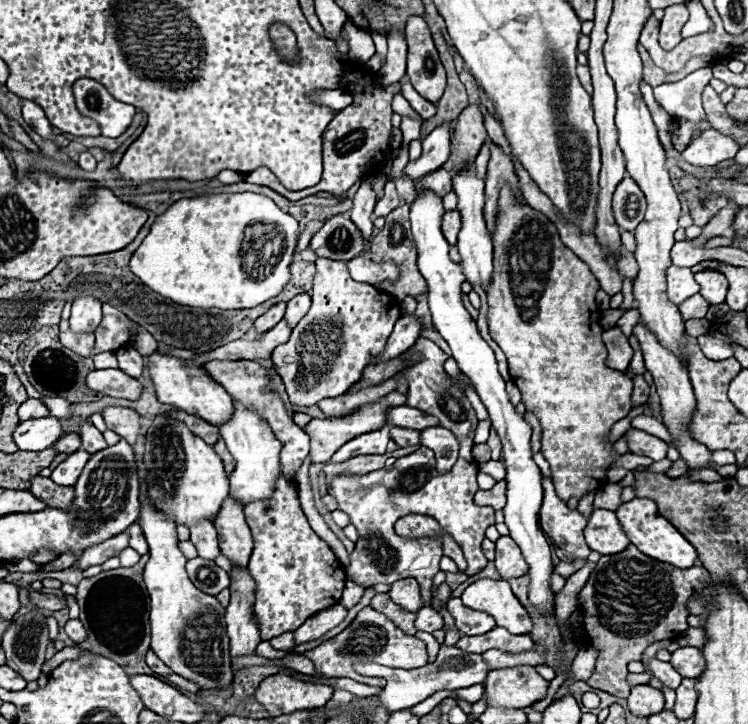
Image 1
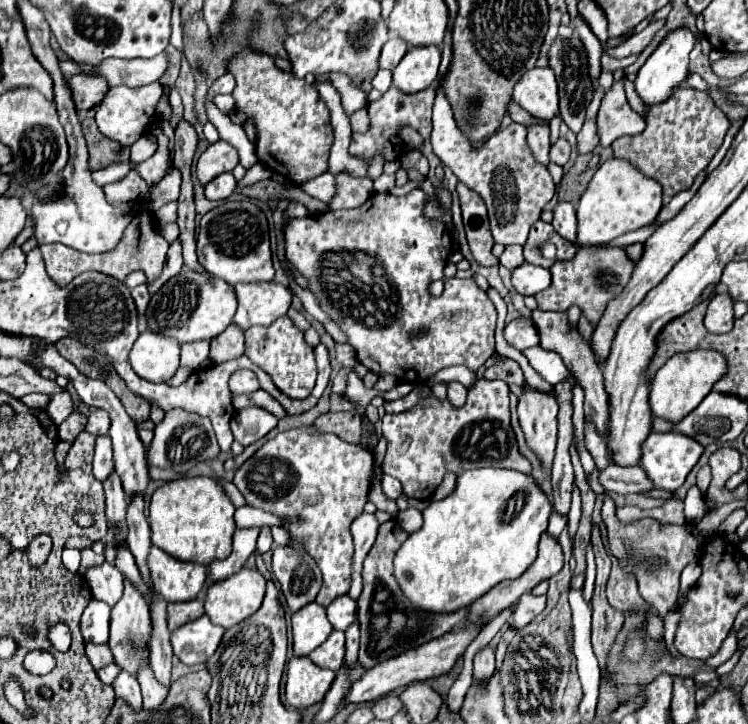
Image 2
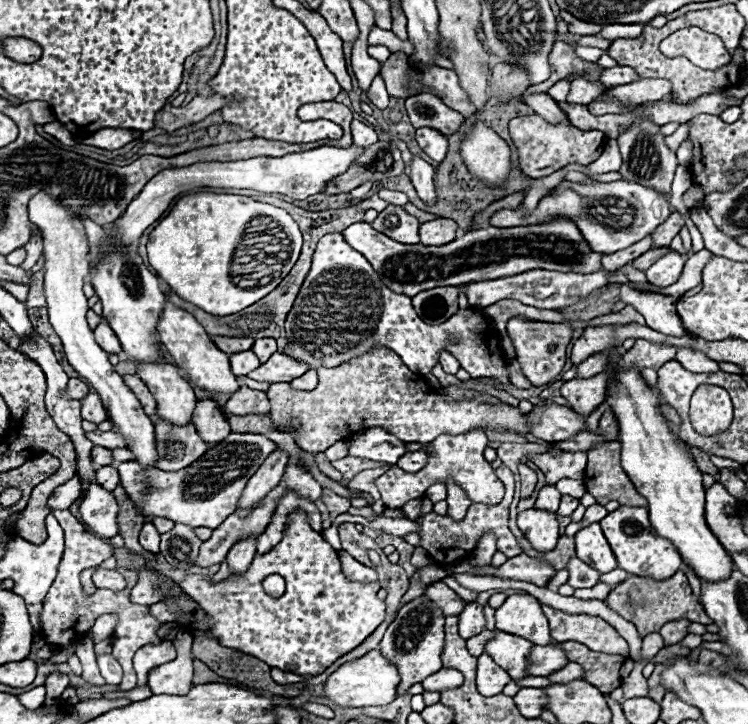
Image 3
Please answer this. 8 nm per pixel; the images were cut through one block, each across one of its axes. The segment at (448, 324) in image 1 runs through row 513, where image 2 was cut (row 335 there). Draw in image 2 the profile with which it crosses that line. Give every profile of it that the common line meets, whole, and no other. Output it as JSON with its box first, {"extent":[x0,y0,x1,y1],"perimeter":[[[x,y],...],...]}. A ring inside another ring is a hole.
{"extent":[504,318,540,350],"perimeter":[[[518,318],[518,320],[512,320],[510,324],[506,324],[504,338],[516,350],[526,350],[526,348],[538,346],[538,342],[540,342],[538,330],[536,330],[532,318]]]}

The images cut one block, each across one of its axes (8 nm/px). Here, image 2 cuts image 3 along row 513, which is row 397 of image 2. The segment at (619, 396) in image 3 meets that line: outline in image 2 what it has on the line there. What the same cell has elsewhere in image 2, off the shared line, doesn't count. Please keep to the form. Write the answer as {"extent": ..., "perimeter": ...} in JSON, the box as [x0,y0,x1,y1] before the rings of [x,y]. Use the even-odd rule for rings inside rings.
{"extent":[650,350,726,424],"perimeter":[[[692,350],[672,356],[654,376],[650,384],[650,408],[652,414],[672,424],[688,416],[712,390],[712,384],[726,372],[724,356],[716,350]]]}

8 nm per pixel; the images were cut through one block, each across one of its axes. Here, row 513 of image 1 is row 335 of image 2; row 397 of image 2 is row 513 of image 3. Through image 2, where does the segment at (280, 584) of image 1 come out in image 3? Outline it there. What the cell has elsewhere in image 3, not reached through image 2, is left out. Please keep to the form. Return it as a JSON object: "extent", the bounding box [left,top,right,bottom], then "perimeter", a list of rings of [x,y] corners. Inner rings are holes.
{"extent":[180,510,386,676],"perimeter":[[[296,510],[288,514],[282,540],[270,552],[256,554],[246,574],[226,578],[218,584],[210,584],[210,578],[192,574],[186,576],[180,582],[180,586],[188,596],[192,596],[204,608],[204,612],[208,612],[208,618],[212,622],[210,632],[212,636],[222,640],[224,646],[240,648],[242,652],[248,652],[264,660],[272,668],[280,668],[284,672],[296,672],[302,676],[304,674],[316,676],[324,672],[342,654],[362,644],[380,626],[380,622],[386,616],[386,604],[376,598],[380,584],[362,584],[348,580],[342,574],[338,552],[322,538],[322,534],[312,530],[304,510]],[[270,574],[280,574],[286,580],[286,592],[280,598],[270,598],[262,588],[262,580]]]}

